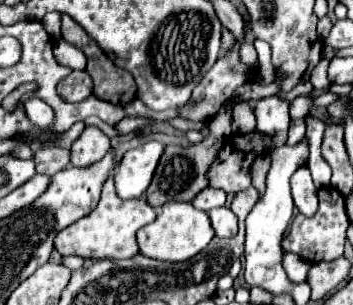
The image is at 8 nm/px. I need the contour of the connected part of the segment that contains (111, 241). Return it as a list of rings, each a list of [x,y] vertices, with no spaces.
[[[111,174],[103,184],[101,200],[99,200],[97,208],[89,216],[81,218],[75,224],[61,230],[55,238],[55,250],[59,250],[61,256],[77,254],[81,258],[95,258],[95,260],[99,260],[99,258],[109,258],[109,260],[129,258],[129,256],[135,256],[139,252],[139,246],[135,240],[137,230],[147,226],[155,218],[157,218],[155,208],[149,206],[149,202],[145,198],[121,200],[115,192],[113,174]]]

